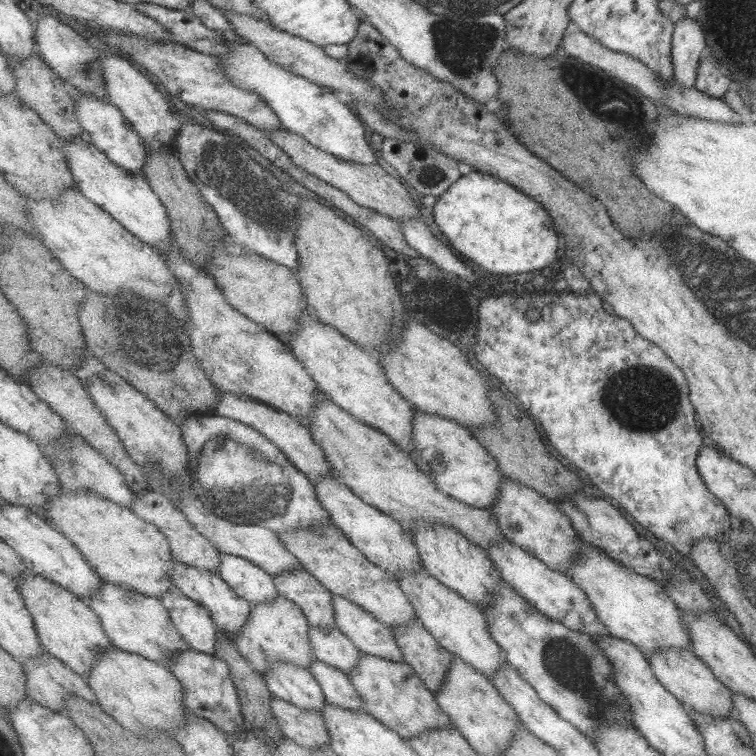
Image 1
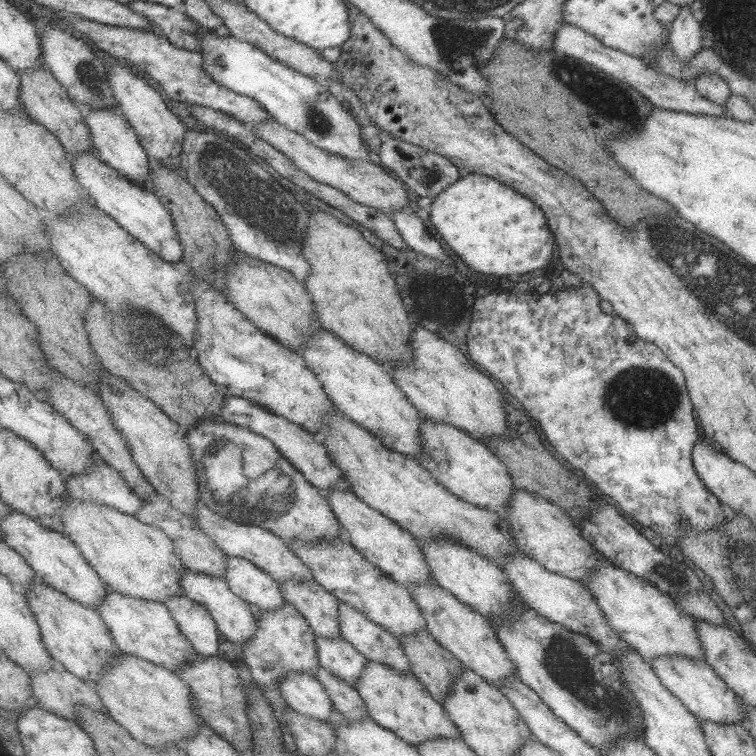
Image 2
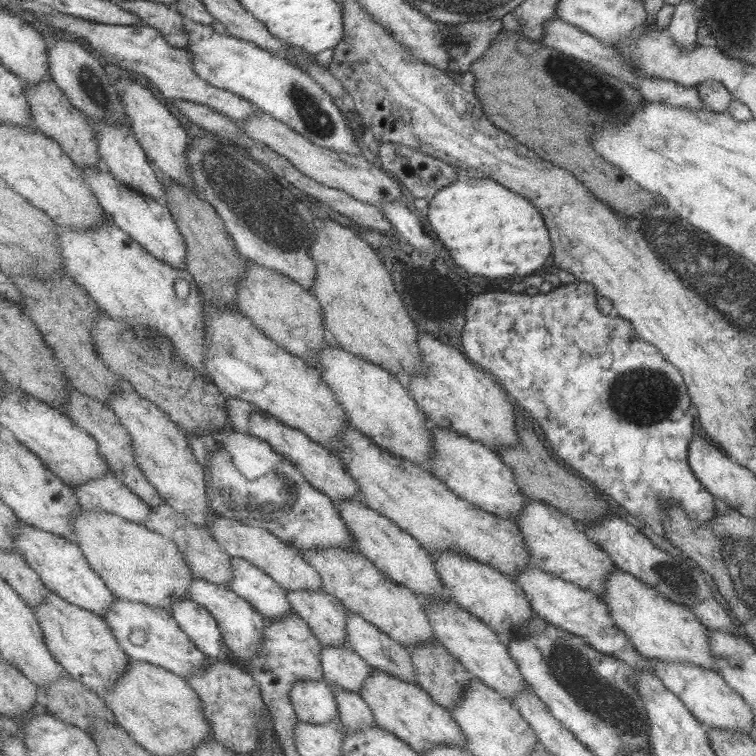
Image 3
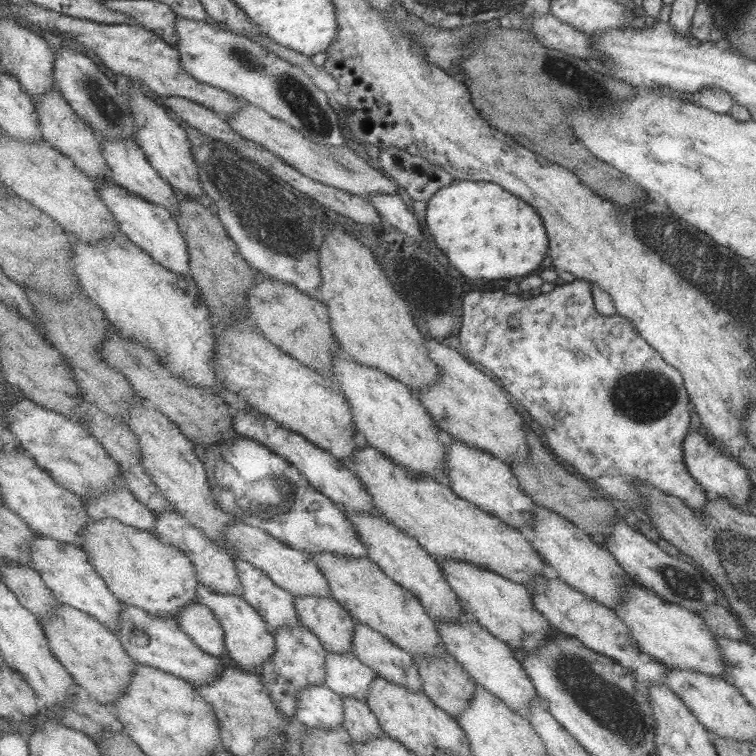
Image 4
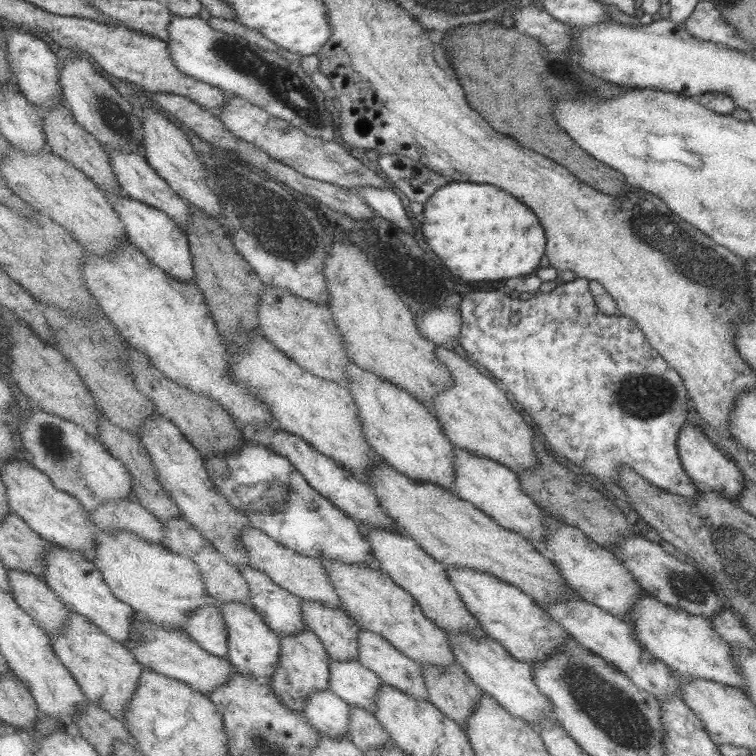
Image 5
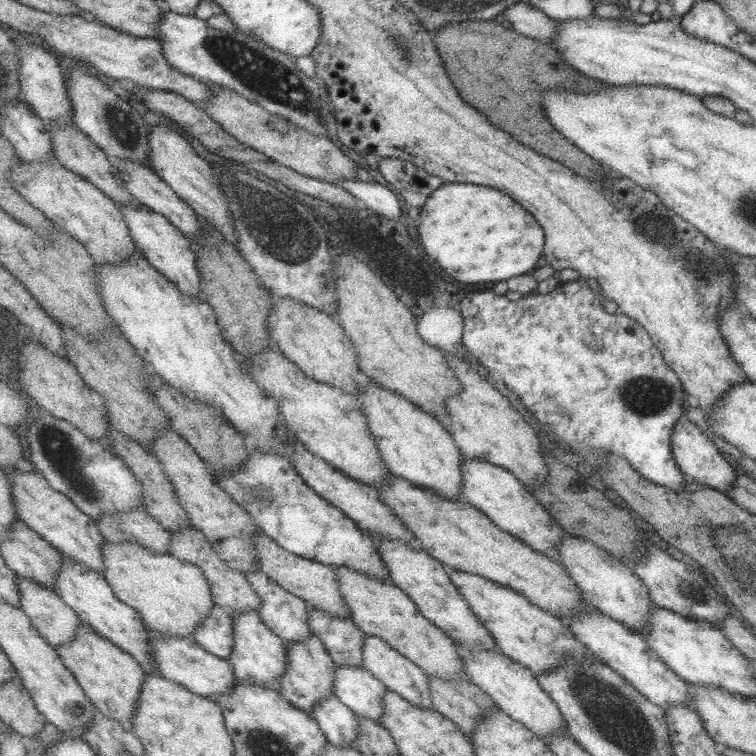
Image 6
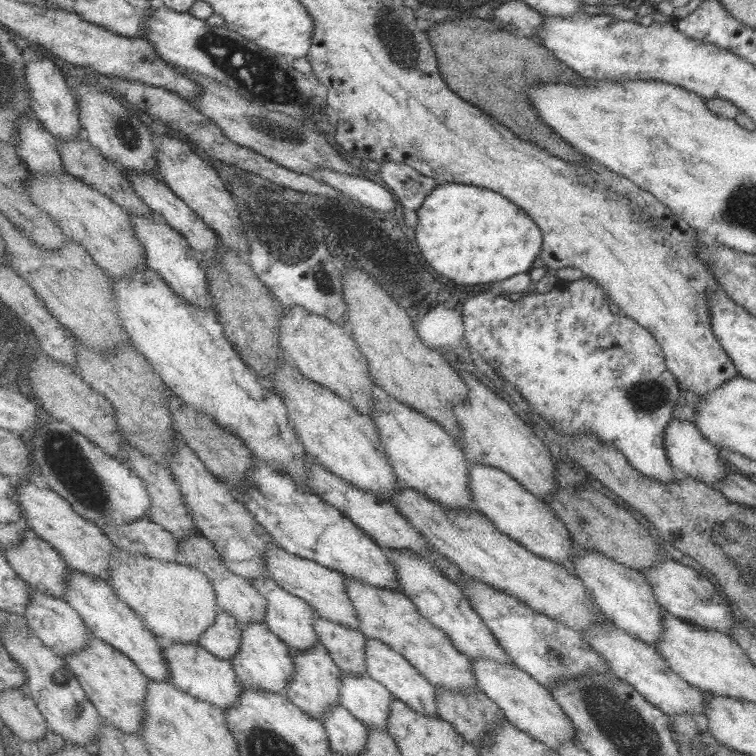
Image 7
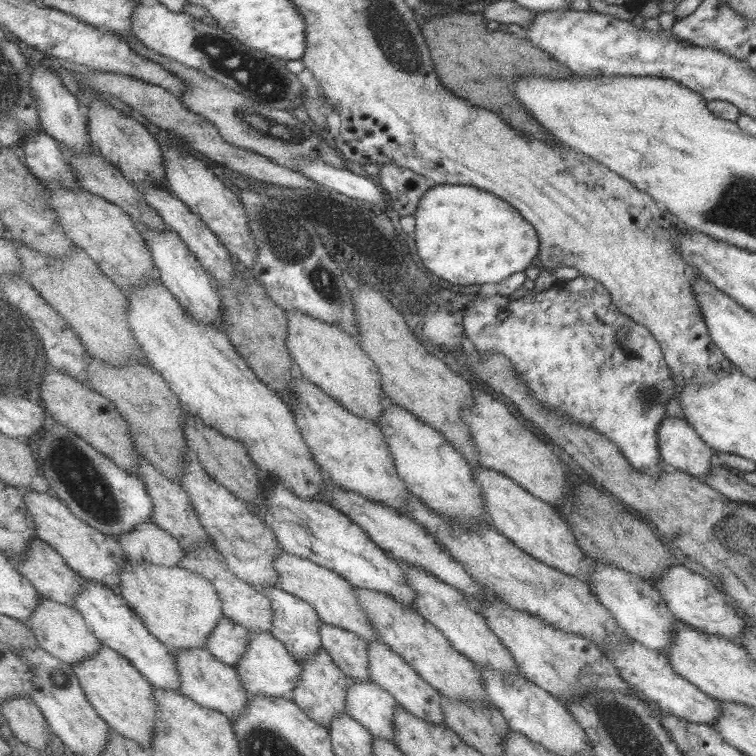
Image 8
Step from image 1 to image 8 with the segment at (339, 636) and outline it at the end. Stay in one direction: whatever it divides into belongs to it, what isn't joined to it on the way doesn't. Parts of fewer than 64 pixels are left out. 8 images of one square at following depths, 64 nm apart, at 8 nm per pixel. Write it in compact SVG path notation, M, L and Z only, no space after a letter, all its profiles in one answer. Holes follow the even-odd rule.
M373 681L351 684L347 691L349 714L370 729L374 737L394 741L399 704L393 693Z

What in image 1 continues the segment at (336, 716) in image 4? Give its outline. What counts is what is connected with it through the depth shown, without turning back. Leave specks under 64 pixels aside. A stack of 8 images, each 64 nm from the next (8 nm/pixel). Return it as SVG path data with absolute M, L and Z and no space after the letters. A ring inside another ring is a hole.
M275 662L264 679L275 697L320 713L327 707L328 701L321 684L307 668L291 662Z

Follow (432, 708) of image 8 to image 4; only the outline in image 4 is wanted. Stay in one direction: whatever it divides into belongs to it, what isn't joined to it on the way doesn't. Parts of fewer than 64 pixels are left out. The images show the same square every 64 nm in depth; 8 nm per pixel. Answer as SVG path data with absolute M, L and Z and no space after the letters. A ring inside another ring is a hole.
M357 621L354 642L356 655L363 663L370 665L378 677L403 685L411 691L424 690L415 657L382 632Z

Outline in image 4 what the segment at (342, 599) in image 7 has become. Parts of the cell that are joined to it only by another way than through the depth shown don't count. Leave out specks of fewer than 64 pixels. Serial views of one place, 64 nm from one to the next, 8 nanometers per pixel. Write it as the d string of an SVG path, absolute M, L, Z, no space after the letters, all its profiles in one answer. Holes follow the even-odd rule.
M233 520L226 529L227 548L231 548L231 552L237 553L237 556L251 562L257 568L263 569L271 577L271 580L274 580L275 584L281 588L286 588L296 597L333 597L329 580L323 574L323 570L319 568L319 564L315 564L315 558L312 554L291 548L291 545L275 538L267 529L246 524L242 520Z

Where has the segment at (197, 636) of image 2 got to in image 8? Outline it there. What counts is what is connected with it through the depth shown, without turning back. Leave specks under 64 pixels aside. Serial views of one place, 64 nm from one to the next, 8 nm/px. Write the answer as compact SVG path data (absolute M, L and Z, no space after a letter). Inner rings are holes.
M223 615L219 626L211 633L211 639L207 641L207 649L216 660L234 667L247 654L249 646L251 646L251 631L227 615Z

